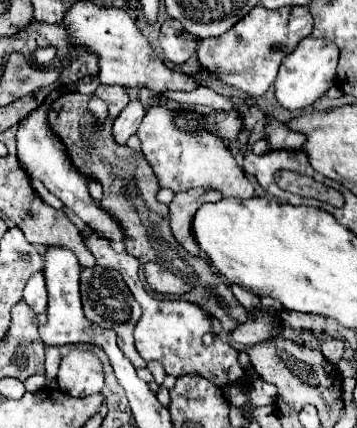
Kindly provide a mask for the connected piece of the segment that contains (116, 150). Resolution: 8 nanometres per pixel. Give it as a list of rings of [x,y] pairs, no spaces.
[[[101,85],[97,89],[97,97],[101,97],[107,107],[109,115],[103,123],[97,123],[93,113],[89,111],[89,95],[81,95],[77,91],[59,95],[49,109],[49,125],[55,131],[55,135],[65,143],[69,157],[73,159],[73,165],[89,179],[95,179],[103,185],[103,201],[101,207],[113,215],[123,231],[125,231],[125,247],[127,253],[137,257],[141,267],[147,261],[153,261],[161,265],[167,271],[173,271],[181,279],[193,283],[193,291],[189,293],[189,301],[199,303],[203,311],[217,317],[221,327],[225,331],[237,329],[247,319],[247,311],[237,303],[233,297],[229,285],[223,283],[223,279],[209,269],[209,263],[203,257],[195,257],[183,249],[181,243],[171,233],[169,227],[169,207],[157,201],[157,179],[145,159],[143,153],[137,153],[129,149],[127,145],[119,145],[113,139],[113,121],[119,115],[119,111],[129,103],[127,87],[121,85]]]

